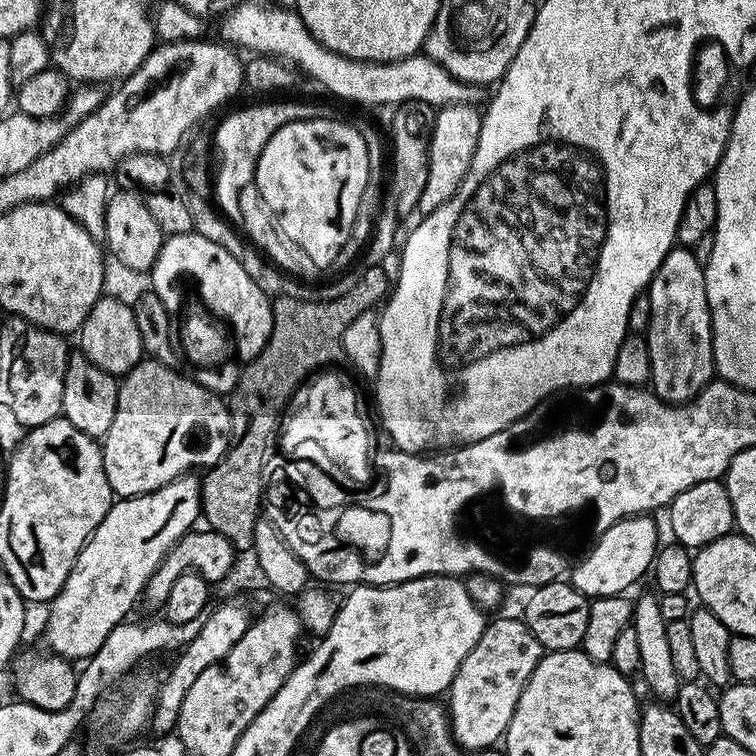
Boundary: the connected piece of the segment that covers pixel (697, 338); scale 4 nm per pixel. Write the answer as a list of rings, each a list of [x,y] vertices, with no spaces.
[[[673,246],[646,289],[650,298],[650,326],[646,333],[652,371],[650,388],[659,400],[665,400],[668,404],[688,403],[714,379],[712,311],[708,309],[704,270],[705,267],[698,264],[691,247]]]

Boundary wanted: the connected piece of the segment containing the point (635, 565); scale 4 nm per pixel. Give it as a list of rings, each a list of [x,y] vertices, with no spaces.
[[[648,514],[627,516],[624,520],[617,520],[614,526],[604,529],[604,533],[596,539],[596,544],[587,556],[581,559],[570,572],[570,582],[583,596],[595,598],[597,596],[618,596],[627,593],[640,579],[649,575],[652,560],[656,556],[658,541],[656,541],[656,524]]]

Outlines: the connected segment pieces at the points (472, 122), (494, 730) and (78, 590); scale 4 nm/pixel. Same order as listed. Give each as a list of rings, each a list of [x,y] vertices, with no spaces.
[[[447,104],[435,113],[429,139],[429,178],[422,192],[419,211],[427,214],[445,204],[458,190],[470,170],[474,150],[478,146],[481,113],[470,104]]]
[[[504,616],[485,627],[474,650],[470,650],[462,666],[458,666],[458,674],[454,674],[446,693],[452,735],[462,748],[488,748],[507,733],[518,698],[545,651],[523,619]]]
[[[185,474],[171,480],[153,492],[141,496],[125,496],[110,506],[106,518],[92,531],[90,539],[84,543],[78,554],[62,590],[50,601],[48,621],[44,624],[44,640],[55,655],[63,656],[69,662],[84,662],[102,646],[110,630],[127,621],[128,611],[136,604],[136,599],[145,595],[154,570],[166,558],[166,554],[188,532],[197,527],[201,519],[200,480],[192,474]]]

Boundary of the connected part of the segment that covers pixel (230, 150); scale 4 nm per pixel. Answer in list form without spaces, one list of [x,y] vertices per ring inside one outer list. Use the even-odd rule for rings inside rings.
[[[254,102],[249,108],[232,112],[216,128],[216,148],[220,151],[220,169],[216,172],[216,200],[232,222],[242,221],[240,199],[242,190],[256,178],[256,163],[270,138],[282,125],[264,126],[264,102]]]

